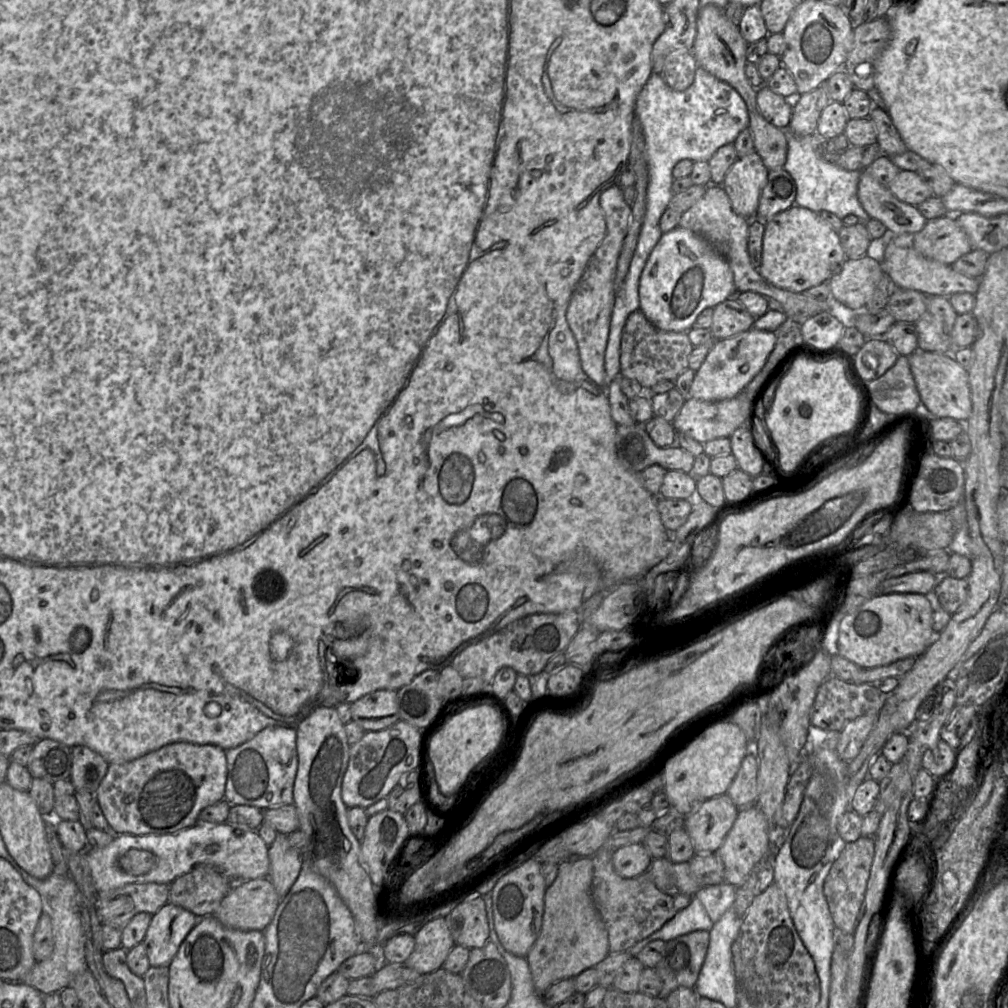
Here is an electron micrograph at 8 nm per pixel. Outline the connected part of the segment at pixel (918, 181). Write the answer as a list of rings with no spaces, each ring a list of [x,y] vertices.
[[[900,170],[887,188],[898,200],[913,206],[933,195],[930,187],[915,171]]]

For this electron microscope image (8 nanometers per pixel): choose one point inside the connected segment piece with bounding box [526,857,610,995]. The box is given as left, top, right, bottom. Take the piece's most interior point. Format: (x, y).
(573, 938)

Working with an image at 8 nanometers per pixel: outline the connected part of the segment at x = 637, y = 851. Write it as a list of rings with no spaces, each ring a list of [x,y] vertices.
[[[642,843],[620,847],[612,857],[615,872],[623,878],[635,878],[647,872],[652,861]]]

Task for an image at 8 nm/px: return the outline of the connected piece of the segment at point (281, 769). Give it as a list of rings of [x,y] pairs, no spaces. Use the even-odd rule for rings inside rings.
[[[269,726],[258,732],[245,743],[225,750],[227,780],[224,799],[232,805],[248,805],[260,810],[294,804],[293,787],[298,767],[296,728]]]

